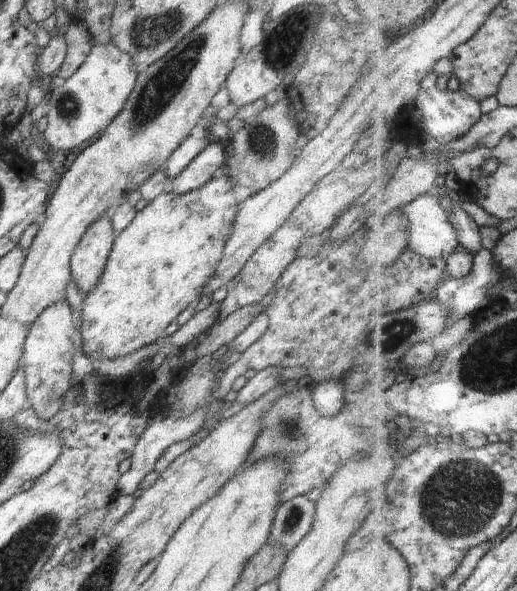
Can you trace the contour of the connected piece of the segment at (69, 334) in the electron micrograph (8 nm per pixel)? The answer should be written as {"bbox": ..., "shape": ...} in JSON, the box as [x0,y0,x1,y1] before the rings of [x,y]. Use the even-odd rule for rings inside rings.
{"bbox":[21,299,80,420],"shape":[[[67,299],[61,300],[43,310],[27,333],[21,360],[27,407],[33,409],[35,416],[41,420],[51,420],[66,405],[64,398],[72,387],[73,357],[80,353],[77,329],[72,323],[75,318]]]}

